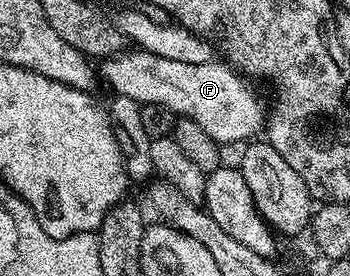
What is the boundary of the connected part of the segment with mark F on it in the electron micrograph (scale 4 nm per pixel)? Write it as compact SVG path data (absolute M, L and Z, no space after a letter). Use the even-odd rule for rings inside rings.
M124 50L102 61L101 80L112 88L114 95L133 98L140 105L165 106L176 117L197 122L221 146L242 145L258 137L255 135L265 128L265 111L255 93L256 85L226 62L190 64L173 62L173 58L161 58L158 54Z

